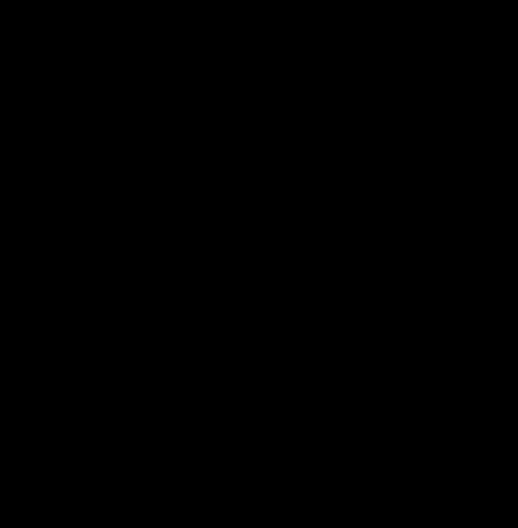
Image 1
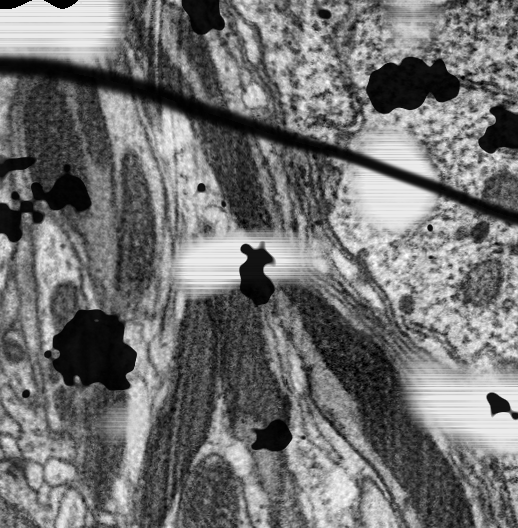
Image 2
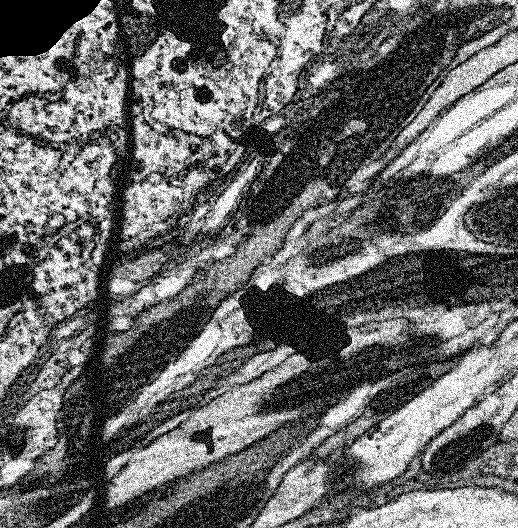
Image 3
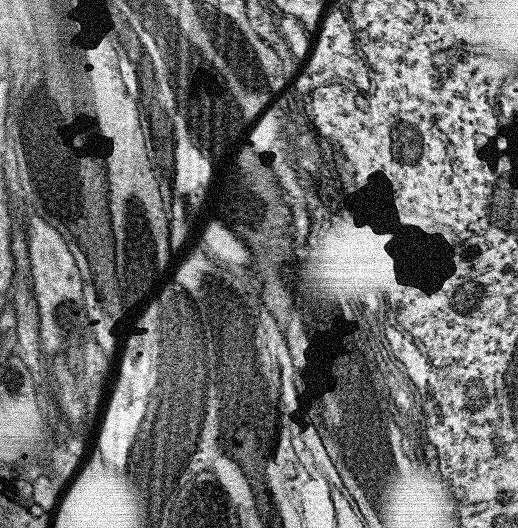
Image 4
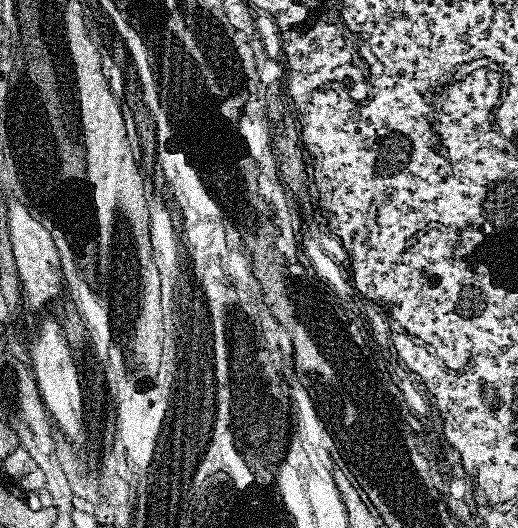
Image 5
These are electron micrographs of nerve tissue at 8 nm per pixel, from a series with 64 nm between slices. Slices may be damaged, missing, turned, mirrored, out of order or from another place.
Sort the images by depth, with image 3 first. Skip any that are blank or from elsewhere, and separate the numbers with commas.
3, 5, 4, 2

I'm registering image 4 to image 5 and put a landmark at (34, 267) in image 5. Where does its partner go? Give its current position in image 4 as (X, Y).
(46, 270)

